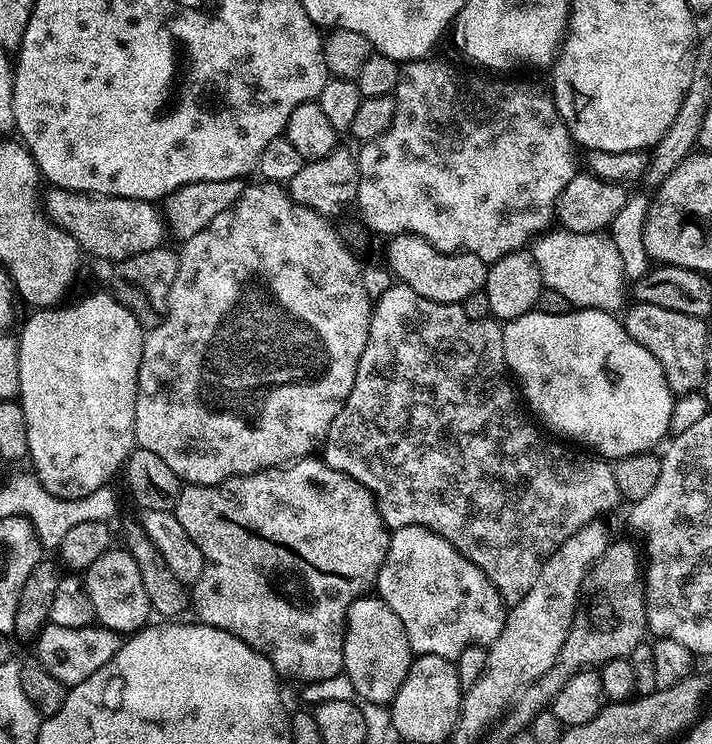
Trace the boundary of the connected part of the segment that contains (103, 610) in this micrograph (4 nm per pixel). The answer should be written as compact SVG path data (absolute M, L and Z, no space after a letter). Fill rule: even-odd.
M124 547L109 548L106 554L102 554L102 558L98 558L89 568L84 569L82 579L86 594L90 594L90 603L94 605L99 627L109 628L121 634L131 634L139 632L153 619L150 597L146 595L138 565Z

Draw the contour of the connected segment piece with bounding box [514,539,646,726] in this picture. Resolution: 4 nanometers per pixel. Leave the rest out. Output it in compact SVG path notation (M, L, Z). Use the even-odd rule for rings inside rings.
M613 539L606 554L602 554L586 574L560 657L546 674L528 684L515 699L514 708L520 712L521 725L530 724L538 713L545 711L574 674L599 669L611 660L631 657L634 646L645 643L644 594L638 581L642 566L638 564L636 552L638 556L637 547L635 550L630 541Z

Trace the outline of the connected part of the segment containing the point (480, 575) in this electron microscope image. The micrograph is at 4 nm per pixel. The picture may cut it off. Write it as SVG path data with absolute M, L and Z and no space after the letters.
M417 524L395 529L388 537L388 553L376 579L375 591L381 600L402 618L406 638L413 653L425 656L438 654L438 658L456 662L472 645L487 646L502 634L506 605L498 590L486 578L484 571L465 558L446 538Z

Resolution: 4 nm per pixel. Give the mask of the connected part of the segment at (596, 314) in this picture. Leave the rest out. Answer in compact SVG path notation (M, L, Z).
M593 308L570 310L566 314L542 314L533 310L522 314L518 318L507 321L503 325L503 330L502 350L504 351L504 363L507 364L509 373L514 377L515 383L522 393L523 403L530 409L533 417L540 416L541 421L539 420L539 423L549 433L555 434L565 441L577 440L578 443L585 444L588 447L585 449L591 450L597 457L609 462L621 460L630 454L636 454L638 452L651 452L657 447L655 444L660 439L663 441L669 435L668 427L672 424L672 399L674 399L674 393L668 387L662 366L654 358L654 354L650 354L650 350L646 350L646 346L642 346L629 338L628 331L624 328L623 323L613 313L594 310Z

